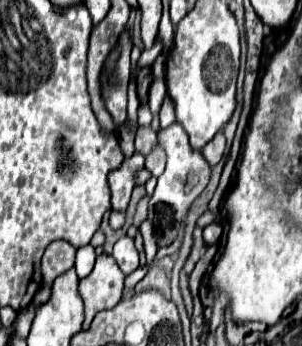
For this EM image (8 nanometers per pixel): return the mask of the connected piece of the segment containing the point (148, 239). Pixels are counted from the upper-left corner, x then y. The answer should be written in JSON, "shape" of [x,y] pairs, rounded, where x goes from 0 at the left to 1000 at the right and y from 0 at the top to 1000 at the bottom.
{"shape":[[[477,639],[460,662],[474,682],[474,711],[487,734],[507,734],[500,749],[510,746],[520,720],[520,679],[513,673],[510,650],[493,639]]]}

